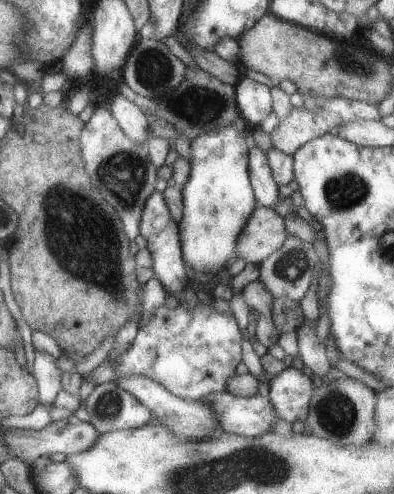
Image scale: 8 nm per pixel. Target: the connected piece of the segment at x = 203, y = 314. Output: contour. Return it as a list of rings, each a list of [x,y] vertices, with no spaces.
[[[201,302],[193,310],[187,306],[169,308],[166,303],[159,306],[147,320],[145,326],[138,330],[131,348],[123,354],[109,351],[108,358],[117,362],[116,376],[131,376],[141,374],[163,385],[170,393],[182,399],[192,401],[205,398],[211,392],[227,391],[227,380],[236,375],[237,364],[241,362],[241,340],[246,338],[245,333],[239,329],[232,312],[221,314],[215,308]]]

